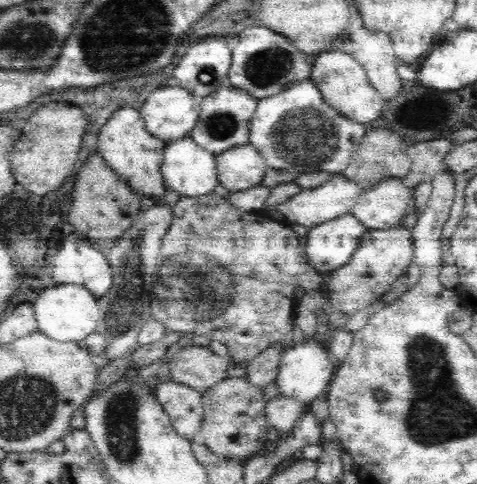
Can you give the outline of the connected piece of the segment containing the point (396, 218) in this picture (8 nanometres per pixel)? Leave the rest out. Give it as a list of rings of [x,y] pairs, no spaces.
[[[392,177],[366,189],[358,198],[351,214],[366,230],[386,229],[401,224],[413,202],[414,190],[407,188],[401,178]]]

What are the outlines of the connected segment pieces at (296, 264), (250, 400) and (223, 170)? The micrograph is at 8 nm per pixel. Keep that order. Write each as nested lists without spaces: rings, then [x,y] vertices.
[[[214,193],[183,196],[172,211],[174,220],[160,247],[153,303],[156,316],[165,320],[168,331],[195,333],[221,341],[228,346],[228,356],[234,364],[248,364],[272,344],[281,344],[284,351],[294,348],[297,345],[291,327],[294,304],[300,301],[303,293],[314,288],[323,289],[324,283],[321,274],[306,262],[306,252],[299,253],[296,234],[288,223],[273,221],[266,207],[239,210]]]
[[[226,377],[202,393],[203,422],[200,430],[204,445],[209,450],[216,456],[247,460],[265,448],[270,423],[264,415],[264,408],[269,401],[264,395],[264,388],[254,387],[246,377]]]
[[[249,142],[219,153],[216,166],[219,184],[231,193],[261,185],[268,168],[262,155]]]

